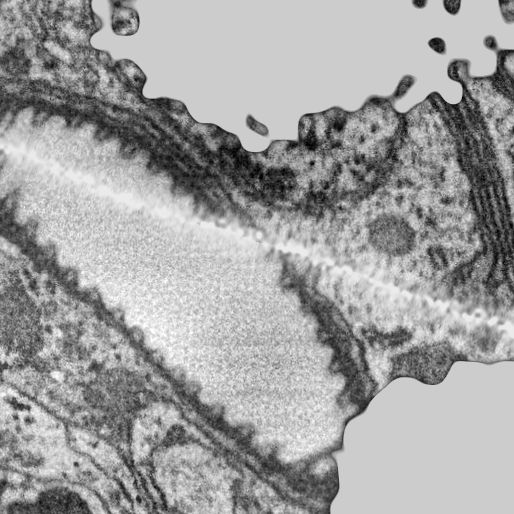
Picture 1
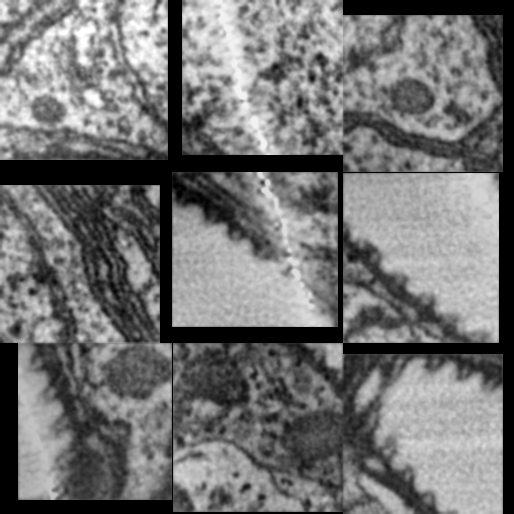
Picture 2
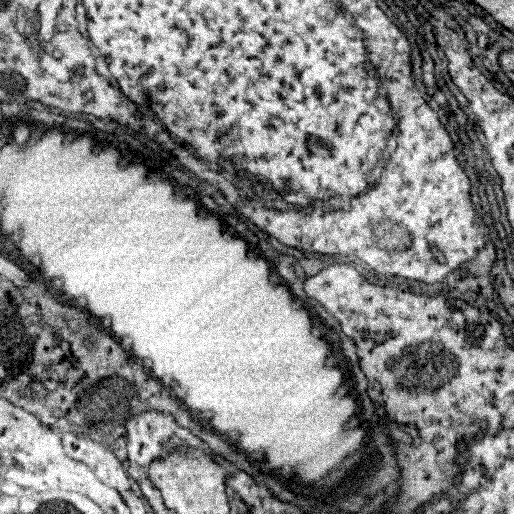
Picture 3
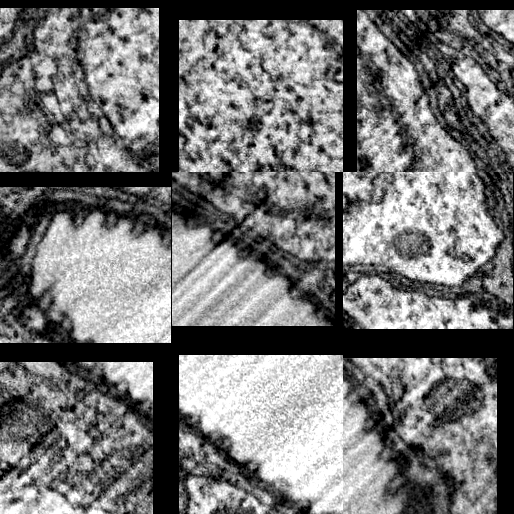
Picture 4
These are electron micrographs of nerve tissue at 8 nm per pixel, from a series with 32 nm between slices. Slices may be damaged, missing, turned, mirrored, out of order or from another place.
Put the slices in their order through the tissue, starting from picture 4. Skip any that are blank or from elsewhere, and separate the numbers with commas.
4, 2, 3, 1

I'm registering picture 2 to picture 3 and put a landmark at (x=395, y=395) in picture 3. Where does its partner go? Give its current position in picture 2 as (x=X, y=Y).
(x=104, y=399)

